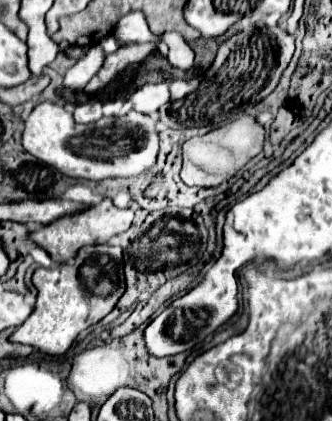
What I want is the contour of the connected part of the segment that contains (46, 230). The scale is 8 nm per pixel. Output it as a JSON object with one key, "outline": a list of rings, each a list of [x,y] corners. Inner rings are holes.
{"outline":[[[102,199],[98,205],[92,205],[92,207],[84,209],[82,213],[64,215],[64,217],[60,217],[56,221],[44,225],[42,229],[30,231],[28,239],[34,241],[44,251],[48,251],[48,255],[56,263],[66,263],[66,261],[74,259],[74,255],[78,253],[80,247],[106,243],[110,237],[126,231],[132,225],[132,219],[134,219],[134,211],[132,209],[118,209],[118,207],[114,207],[114,203],[110,199]]]}

